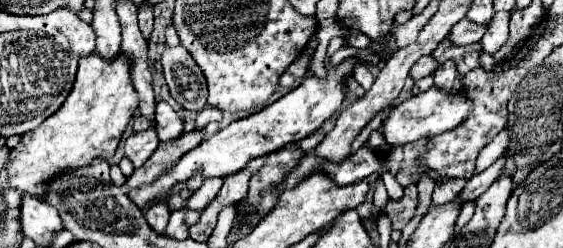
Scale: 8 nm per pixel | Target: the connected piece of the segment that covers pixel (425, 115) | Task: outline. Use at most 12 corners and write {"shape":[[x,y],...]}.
{"shape":[[432,87],[390,111],[380,133],[392,147],[452,131],[472,109]]}

